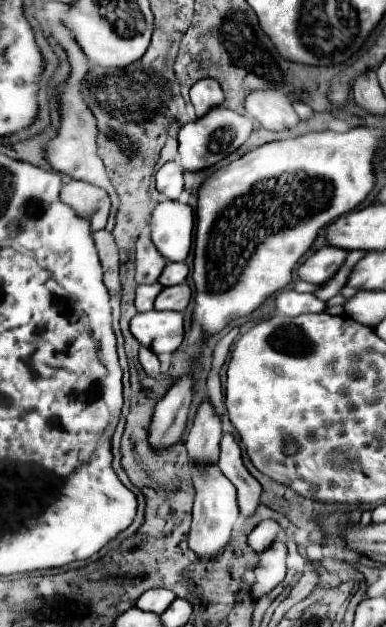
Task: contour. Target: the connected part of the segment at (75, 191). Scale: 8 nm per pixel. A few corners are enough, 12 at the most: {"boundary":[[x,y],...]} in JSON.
{"boundary":[[87,181],[63,185],[61,199],[79,215],[97,213],[93,231],[107,225],[111,201]]}

